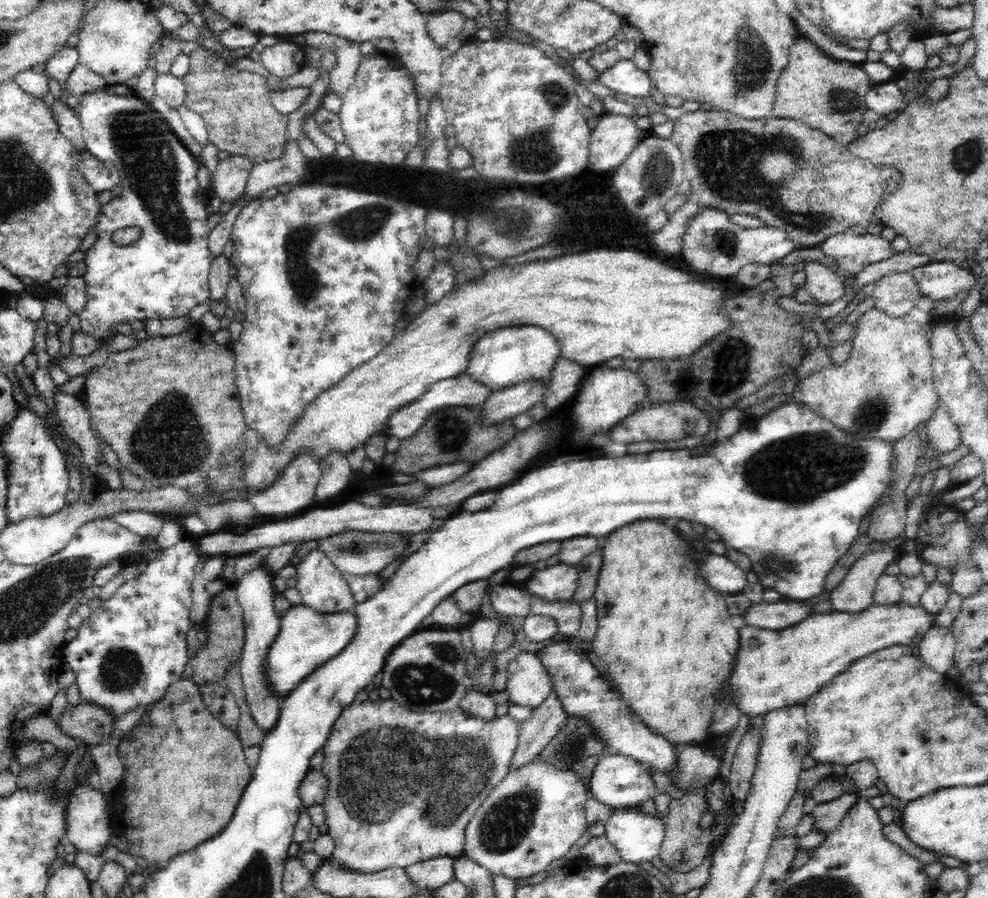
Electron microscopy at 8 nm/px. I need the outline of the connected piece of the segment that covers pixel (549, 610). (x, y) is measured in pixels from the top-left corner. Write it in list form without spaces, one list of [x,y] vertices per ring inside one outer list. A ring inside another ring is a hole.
[[[536,596],[533,599],[533,612],[556,620],[559,637],[575,638],[581,627],[582,608],[571,600],[542,600]]]

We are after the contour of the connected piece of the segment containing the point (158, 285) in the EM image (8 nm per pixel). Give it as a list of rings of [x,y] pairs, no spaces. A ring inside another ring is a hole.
[[[108,88],[98,89],[82,96],[81,103],[76,108],[77,115],[79,116],[83,138],[85,141],[86,150],[90,151],[92,155],[96,156],[98,160],[108,161],[118,169],[120,184],[122,187],[122,192],[117,197],[113,198],[109,203],[101,205],[100,214],[98,214],[98,220],[94,224],[94,231],[96,232],[97,239],[93,246],[86,254],[86,274],[83,274],[84,280],[86,280],[86,292],[87,300],[84,310],[80,312],[80,327],[81,331],[90,336],[94,337],[98,343],[104,341],[110,341],[111,337],[114,337],[116,332],[114,332],[114,327],[120,322],[128,323],[134,322],[134,320],[152,320],[156,319],[166,319],[166,318],[178,318],[189,314],[190,310],[198,304],[207,303],[209,298],[209,274],[214,260],[214,255],[210,253],[210,247],[208,247],[208,235],[211,231],[208,227],[209,213],[206,212],[206,189],[198,186],[198,180],[196,179],[196,170],[198,170],[198,162],[192,158],[192,153],[188,151],[186,146],[182,144],[179,138],[171,132],[168,124],[163,120],[161,114],[155,111],[149,103],[146,103],[142,98],[132,94],[128,95],[118,95],[110,93]],[[130,226],[138,226],[141,230],[140,237],[128,245],[118,246],[112,241],[112,234],[120,228],[130,228]]]

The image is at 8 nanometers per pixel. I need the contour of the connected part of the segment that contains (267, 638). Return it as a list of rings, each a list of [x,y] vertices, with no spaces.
[[[261,562],[233,584],[244,616],[244,648],[241,649],[240,661],[238,663],[241,669],[245,697],[256,724],[266,732],[272,731],[272,728],[275,727],[281,703],[276,698],[276,694],[273,694],[272,687],[268,686],[264,670],[262,670],[265,653],[268,652],[272,640],[276,640],[276,634],[280,630],[280,618],[278,618],[274,606],[274,596],[278,593],[273,585],[274,578],[275,574],[267,572],[263,562]]]

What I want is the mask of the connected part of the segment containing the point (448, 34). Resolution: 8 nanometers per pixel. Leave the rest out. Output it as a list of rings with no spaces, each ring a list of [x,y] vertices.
[[[444,11],[428,16],[425,30],[428,31],[428,36],[432,42],[443,49],[452,38],[460,34],[466,20],[467,17],[458,11]]]

